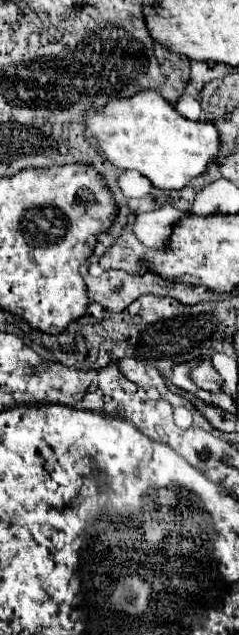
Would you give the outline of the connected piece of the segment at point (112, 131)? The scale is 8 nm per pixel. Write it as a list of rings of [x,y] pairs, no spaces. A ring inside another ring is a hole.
[[[141,90],[137,96],[111,100],[85,120],[85,138],[95,140],[99,154],[107,162],[123,170],[137,170],[161,190],[187,186],[191,178],[205,172],[219,150],[219,132],[211,122],[193,122],[179,116],[155,90]]]

